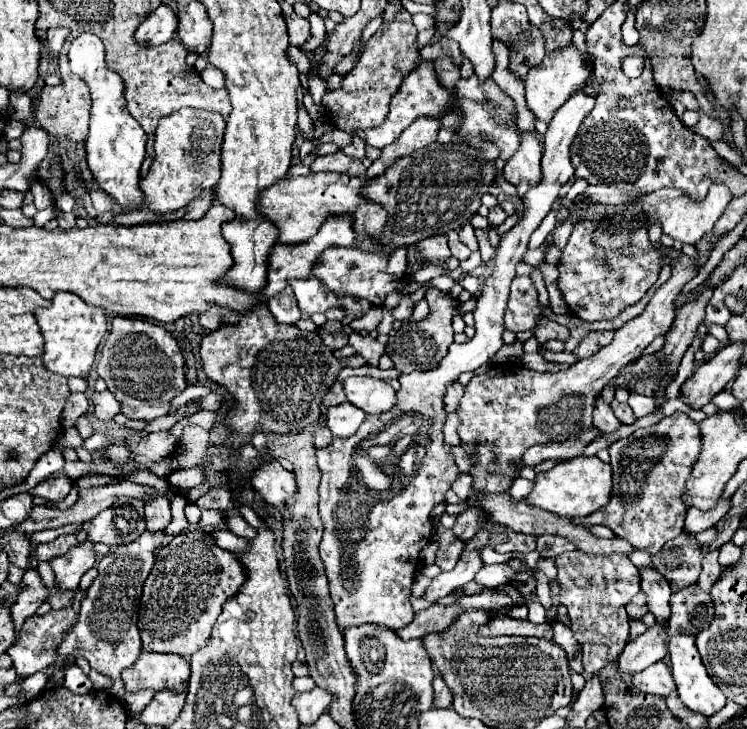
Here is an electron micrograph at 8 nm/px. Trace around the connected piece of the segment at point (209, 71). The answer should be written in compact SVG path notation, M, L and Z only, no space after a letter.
M211 64L201 72L201 78L203 78L203 82L205 82L207 86L211 86L211 88L223 88L223 84L225 84L223 72L217 70L217 68L211 66Z

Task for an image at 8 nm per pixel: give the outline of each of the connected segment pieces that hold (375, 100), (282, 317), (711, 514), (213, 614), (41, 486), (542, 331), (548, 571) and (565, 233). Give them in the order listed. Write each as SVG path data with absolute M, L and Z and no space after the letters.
M407 10L397 12L395 20L383 24L365 44L363 54L357 66L341 80L337 90L327 90L321 98L321 106L325 108L327 120L349 134L365 132L369 128L381 126L385 116L389 114L389 100L401 86L403 78L417 68L421 62L419 48L417 48L417 28L411 22L411 14Z
M289 286L285 288L285 292L281 292L281 294L277 294L277 296L271 298L267 302L267 308L273 314L273 318L277 322L283 322L283 324L295 324L301 318L297 300L295 300L293 290Z
M721 498L719 504L715 504L715 508L709 510L709 512L703 512L699 508L689 508L687 518L685 518L685 530L691 532L691 534L703 532L703 530L715 526L729 512L729 508L731 508L729 498Z
M201 530L181 532L161 548L153 570L143 586L139 632L143 650L173 652L191 658L211 636L211 628L221 614L223 602L239 592L245 582L245 570L233 552L221 550L213 536Z
M55 476L55 478L47 478L47 480L39 482L29 494L41 496L49 502L59 502L69 494L71 488L73 488L73 482L67 476Z
M543 316L543 318L539 320L539 324L537 324L535 338L537 338L539 346L543 346L547 340L553 340L553 338L567 342L567 338L569 338L569 328L565 328L565 326L561 326L561 324L557 324L557 322L553 322L553 320L549 320L549 318Z
M543 558L543 560L537 562L537 570L541 570L541 572L547 576L549 582L555 580L555 574L557 574L555 568L557 568L557 566L555 566L555 560L547 560L547 558Z
M565 220L565 222L561 222L555 230L553 230L553 244L563 252L563 248L565 248L565 244L567 244L567 238L569 238L569 234L571 234L571 228L575 228L575 220L571 222L571 220Z

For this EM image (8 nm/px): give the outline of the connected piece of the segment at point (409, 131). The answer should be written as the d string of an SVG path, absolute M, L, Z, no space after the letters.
M419 116L409 128L405 128L405 132L401 132L401 136L393 144L389 144L381 150L381 156L367 170L367 178L383 174L383 170L391 162L395 162L399 156L409 156L415 150L421 150L427 144L435 142L439 128L441 128L439 116Z

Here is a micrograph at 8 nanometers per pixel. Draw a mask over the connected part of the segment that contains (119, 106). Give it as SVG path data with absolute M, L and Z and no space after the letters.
M81 34L77 40L71 42L69 50L71 70L81 76L87 86L91 88L91 120L89 120L89 134L87 134L87 162L89 170L93 172L97 184L121 206L137 206L143 202L143 194L139 190L139 168L145 158L145 142L147 134L139 126L139 122L129 114L125 108L125 84L121 76L107 68L103 42L95 40L93 34Z

